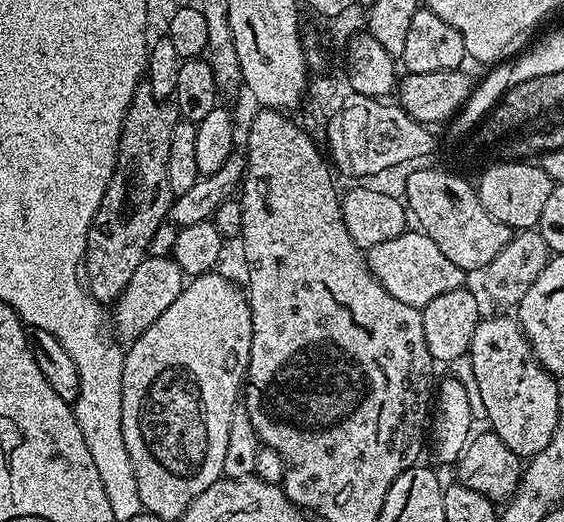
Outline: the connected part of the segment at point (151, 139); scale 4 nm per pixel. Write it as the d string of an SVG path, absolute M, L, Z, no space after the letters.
M147 86L137 88L122 126L116 165L84 251L86 287L100 304L115 305L134 278L134 270L148 256L154 230L169 219L174 197L166 178L166 162L170 162L170 134L174 134L177 119L175 103L156 100Z

